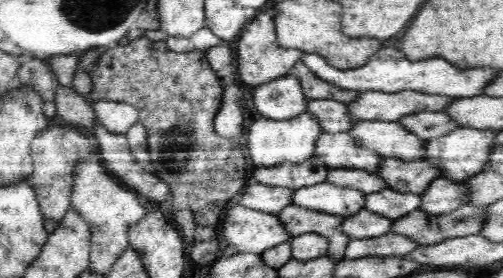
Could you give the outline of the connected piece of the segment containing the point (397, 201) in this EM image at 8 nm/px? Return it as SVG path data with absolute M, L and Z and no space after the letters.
M389 188L366 194L366 197L367 210L393 220L418 210L423 204L423 197L419 193L395 191Z

